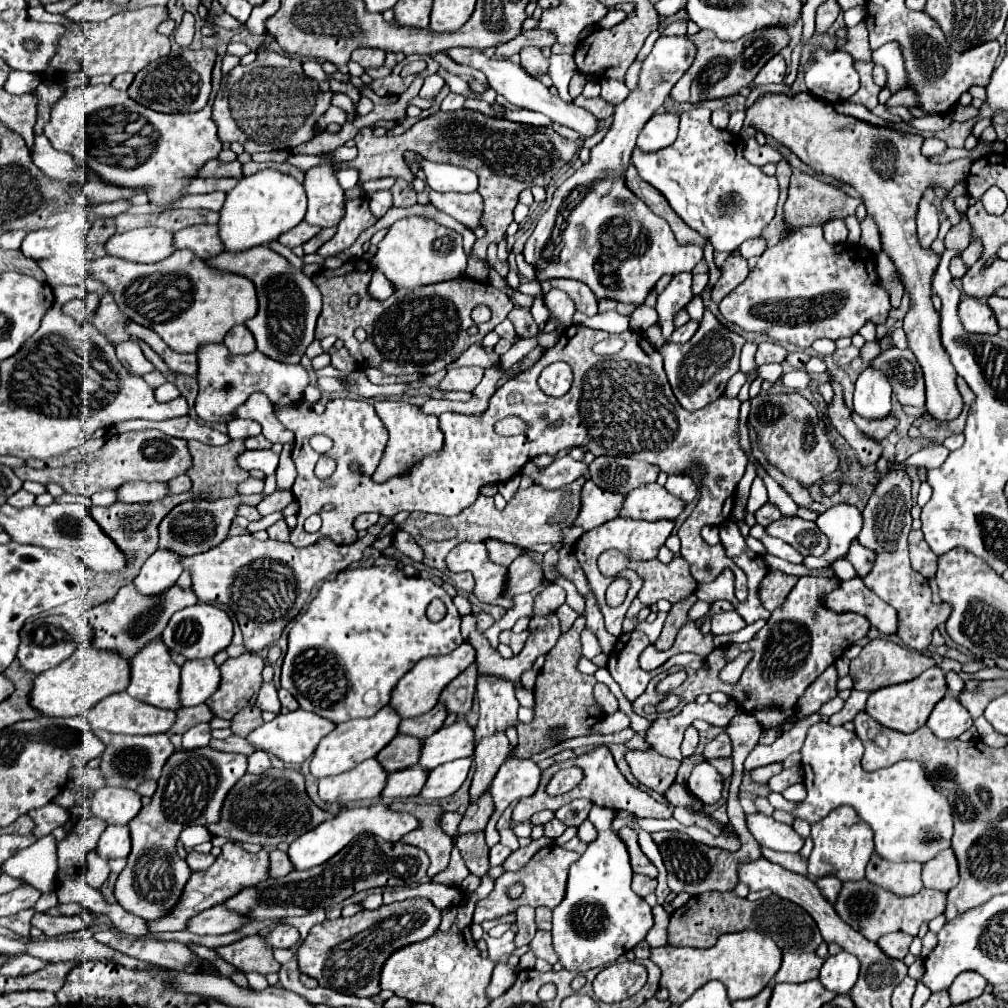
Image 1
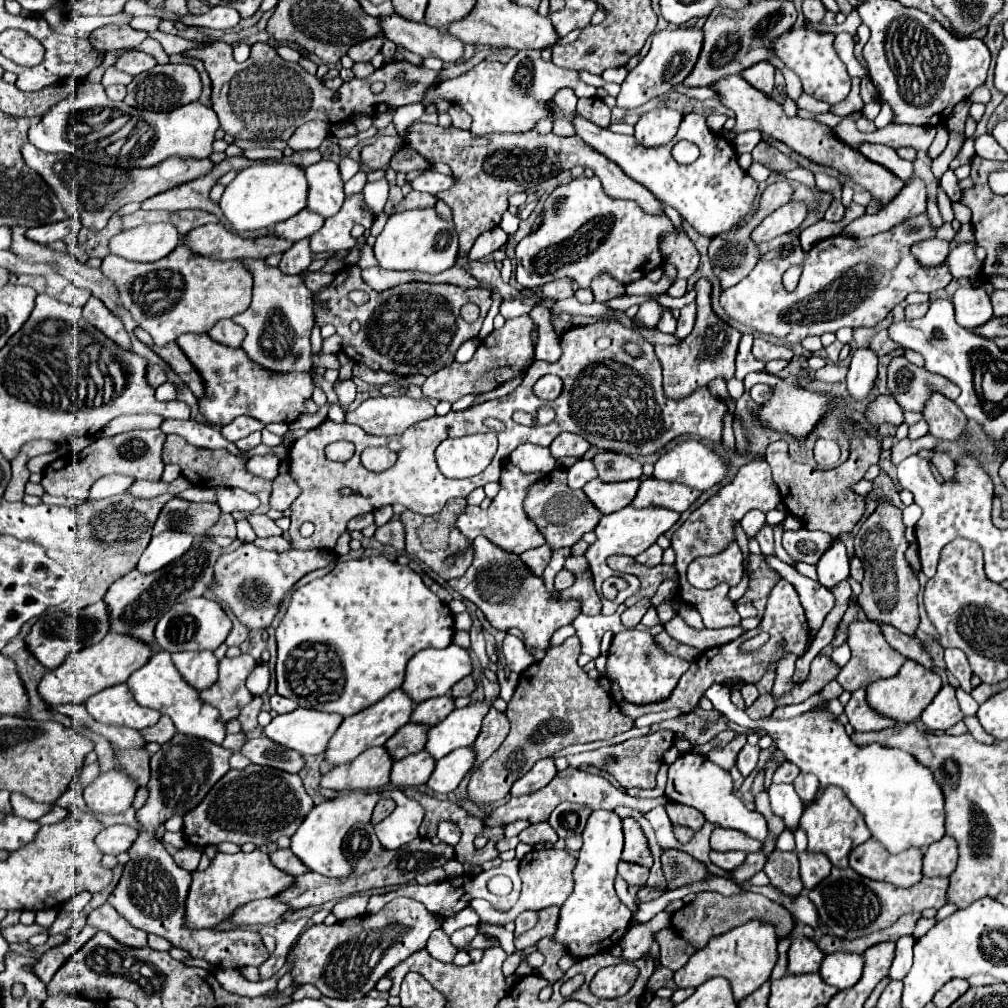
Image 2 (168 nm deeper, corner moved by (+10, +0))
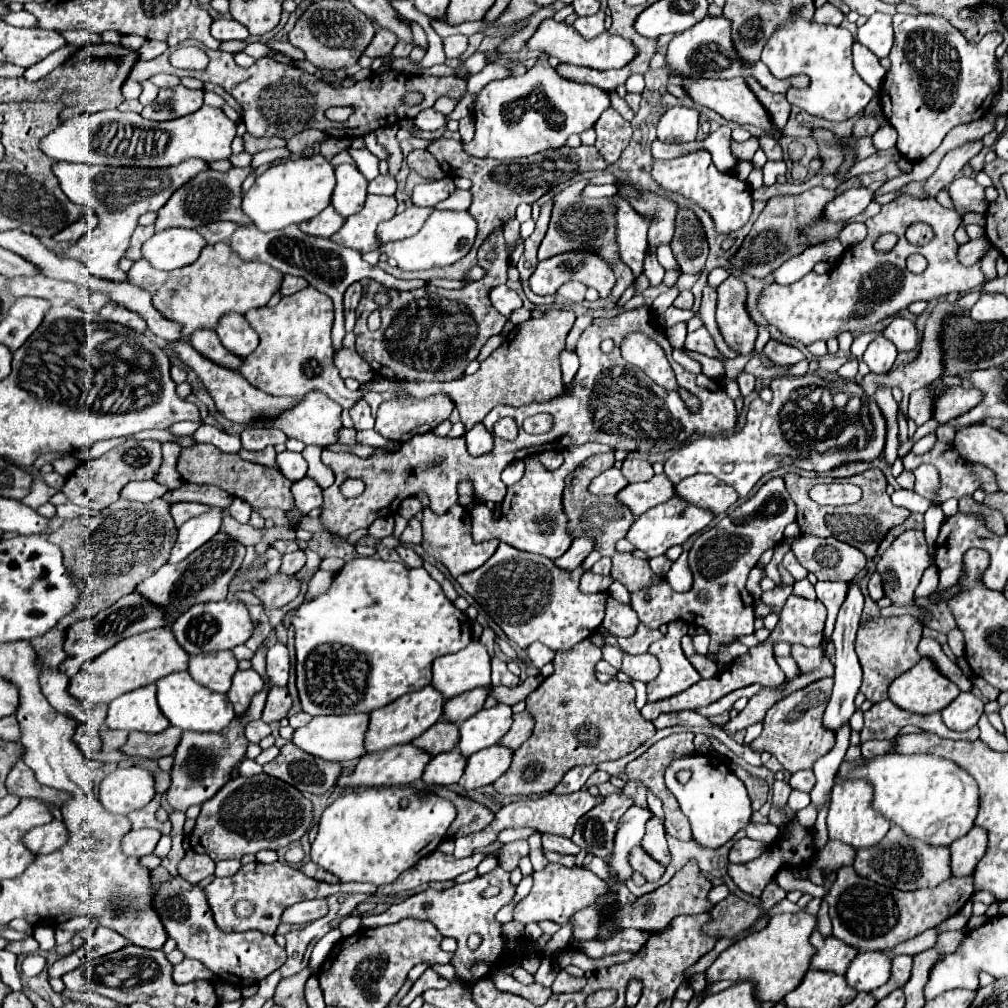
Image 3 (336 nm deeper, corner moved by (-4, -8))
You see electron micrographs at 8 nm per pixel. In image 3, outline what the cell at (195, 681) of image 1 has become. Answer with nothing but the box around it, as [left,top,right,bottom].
[188,651,238,693]

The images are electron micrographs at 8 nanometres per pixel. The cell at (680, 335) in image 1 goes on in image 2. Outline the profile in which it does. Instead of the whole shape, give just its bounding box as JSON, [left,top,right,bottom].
[676,301,696,339]

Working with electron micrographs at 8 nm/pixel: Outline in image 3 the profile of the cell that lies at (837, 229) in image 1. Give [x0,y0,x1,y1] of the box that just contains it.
[764,161,786,185]

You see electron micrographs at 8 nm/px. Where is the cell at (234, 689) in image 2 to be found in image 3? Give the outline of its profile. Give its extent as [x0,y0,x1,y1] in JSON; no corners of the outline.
[226,669,264,717]

